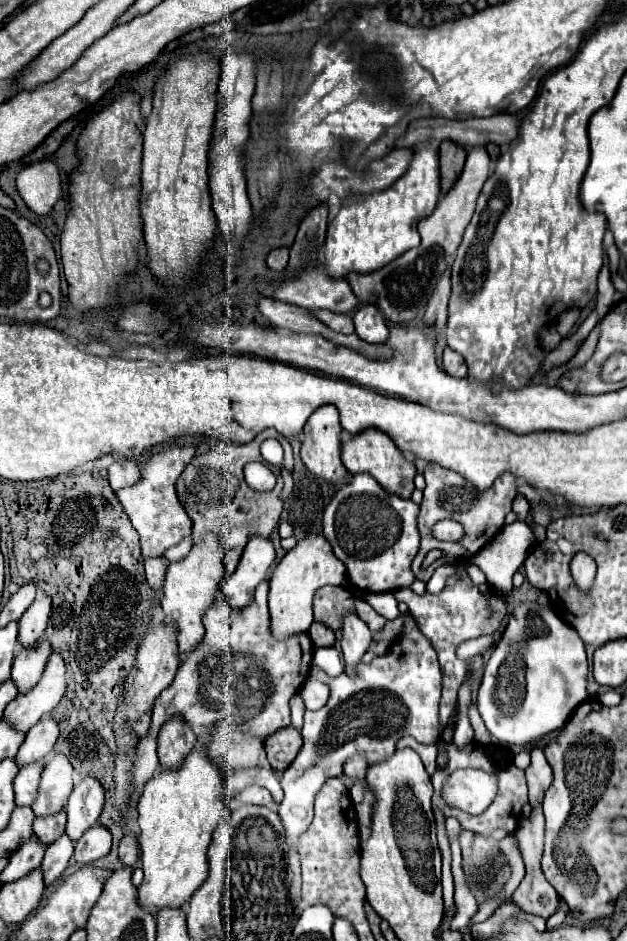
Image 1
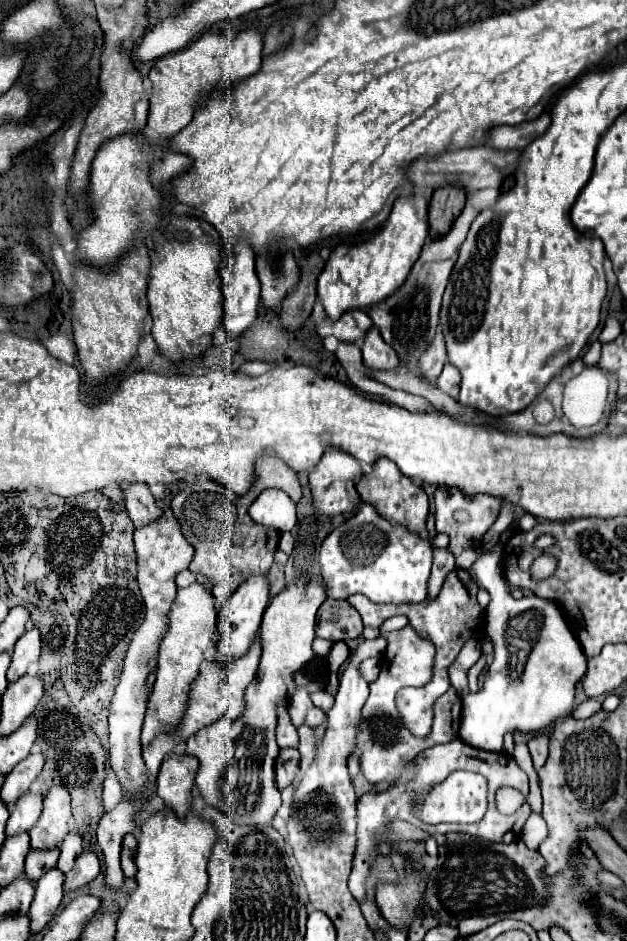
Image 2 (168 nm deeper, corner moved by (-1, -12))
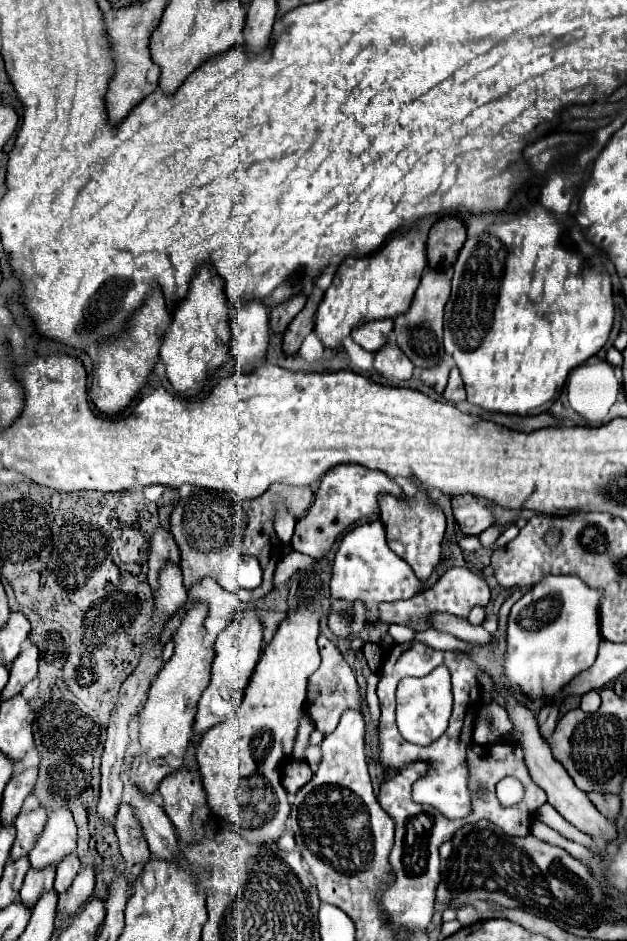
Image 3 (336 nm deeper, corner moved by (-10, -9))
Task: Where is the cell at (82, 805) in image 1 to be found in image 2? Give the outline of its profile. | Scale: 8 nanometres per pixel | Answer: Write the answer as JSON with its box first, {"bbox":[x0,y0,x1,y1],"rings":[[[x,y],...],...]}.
{"bbox":[57,830,83,874],"rings":[[[71,830],[65,836],[65,840],[59,846],[59,850],[61,850],[61,854],[59,854],[59,860],[57,860],[57,868],[63,874],[67,874],[69,870],[73,870],[73,864],[75,864],[77,856],[83,852],[83,848],[81,848],[81,836],[75,830]]]}

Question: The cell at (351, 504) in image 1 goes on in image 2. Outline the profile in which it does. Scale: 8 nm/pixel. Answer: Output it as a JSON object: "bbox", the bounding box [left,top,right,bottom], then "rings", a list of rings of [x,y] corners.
{"bbox":[321,504,433,604],"rings":[[[361,504],[359,512],[335,528],[321,546],[321,578],[327,586],[327,596],[335,600],[345,600],[353,594],[365,594],[377,604],[403,604],[403,602],[423,602],[427,598],[427,580],[431,574],[433,561],[431,542],[421,540],[407,528],[399,528],[383,520],[371,504]]]}

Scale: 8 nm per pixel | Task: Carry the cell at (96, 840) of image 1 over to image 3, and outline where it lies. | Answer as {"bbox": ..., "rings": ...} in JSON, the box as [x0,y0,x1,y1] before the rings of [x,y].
{"bbox":[58,865,96,915],"rings":[[[84,865],[80,869],[80,873],[76,875],[76,879],[72,881],[70,889],[64,891],[60,897],[58,897],[58,909],[66,915],[72,915],[76,913],[86,901],[88,897],[92,895],[92,889],[94,889],[94,881],[96,881],[96,871],[92,865]]]}

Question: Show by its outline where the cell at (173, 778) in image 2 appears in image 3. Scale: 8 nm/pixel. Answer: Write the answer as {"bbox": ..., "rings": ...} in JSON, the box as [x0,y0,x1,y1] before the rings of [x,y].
{"bbox":[158,767,210,843],"rings":[[[182,767],[164,777],[158,789],[164,799],[164,811],[174,823],[178,835],[186,843],[200,841],[204,823],[210,815],[200,775],[194,769]]]}

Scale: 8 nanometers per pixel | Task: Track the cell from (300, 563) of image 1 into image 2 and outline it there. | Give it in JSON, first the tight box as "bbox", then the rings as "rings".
{"bbox":[185,578,325,826],"rings":[[[299,578],[271,600],[261,624],[261,660],[257,676],[245,690],[243,714],[235,720],[221,716],[185,742],[185,754],[199,760],[195,784],[203,802],[225,812],[233,824],[267,826],[281,806],[281,794],[275,784],[275,758],[279,754],[275,742],[277,704],[291,700],[297,692],[295,674],[315,658],[311,648],[315,638],[315,614],[325,598],[321,578],[313,582]]]}

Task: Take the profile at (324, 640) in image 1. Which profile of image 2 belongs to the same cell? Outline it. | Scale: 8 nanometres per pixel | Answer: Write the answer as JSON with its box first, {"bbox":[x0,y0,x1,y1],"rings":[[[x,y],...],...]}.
{"bbox":[327,642,349,674],"rings":[[[335,642],[333,648],[331,648],[331,652],[329,652],[329,656],[327,656],[327,664],[329,664],[327,668],[329,668],[329,672],[335,674],[337,668],[339,668],[347,658],[349,658],[349,648],[347,648],[347,644],[345,644],[345,642]]]}

